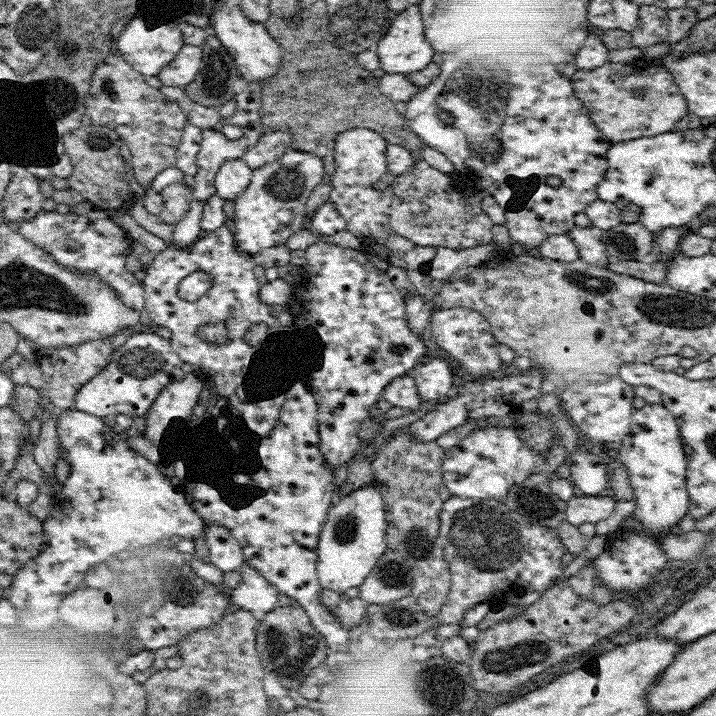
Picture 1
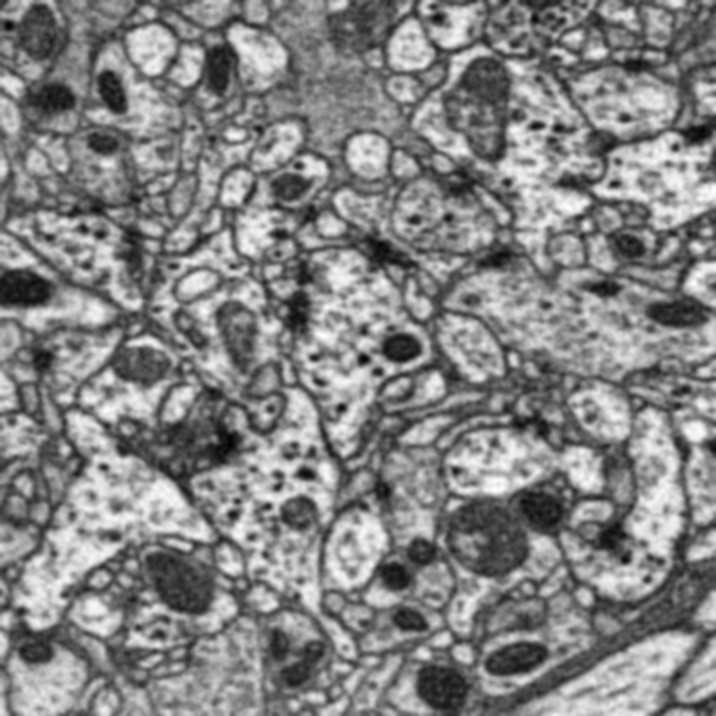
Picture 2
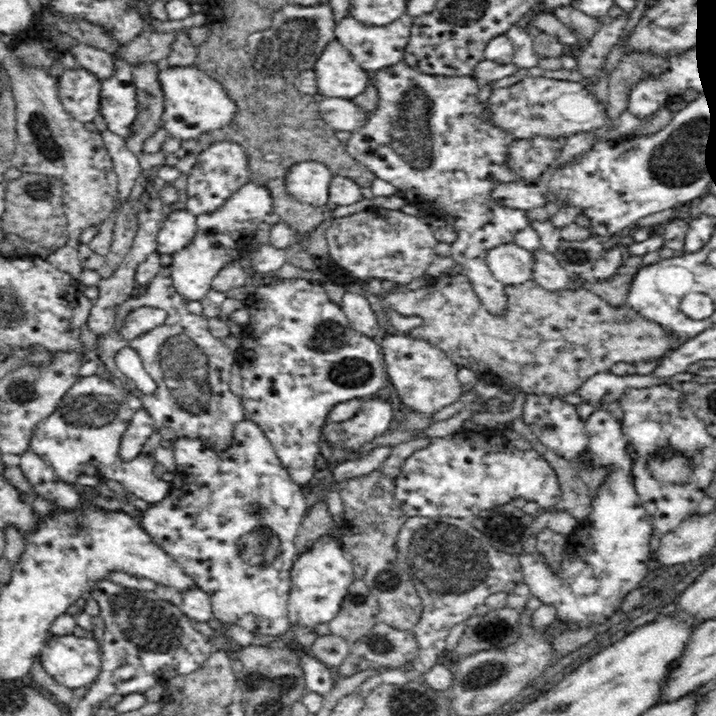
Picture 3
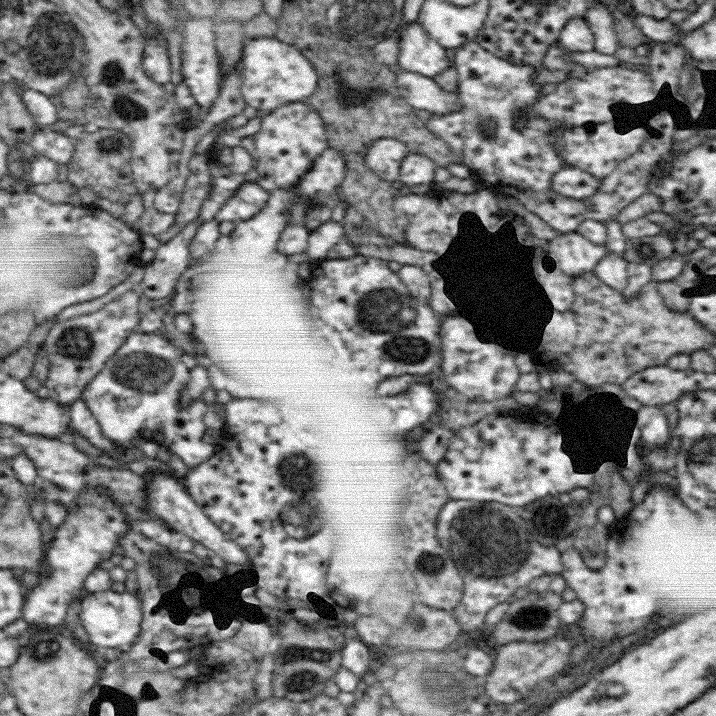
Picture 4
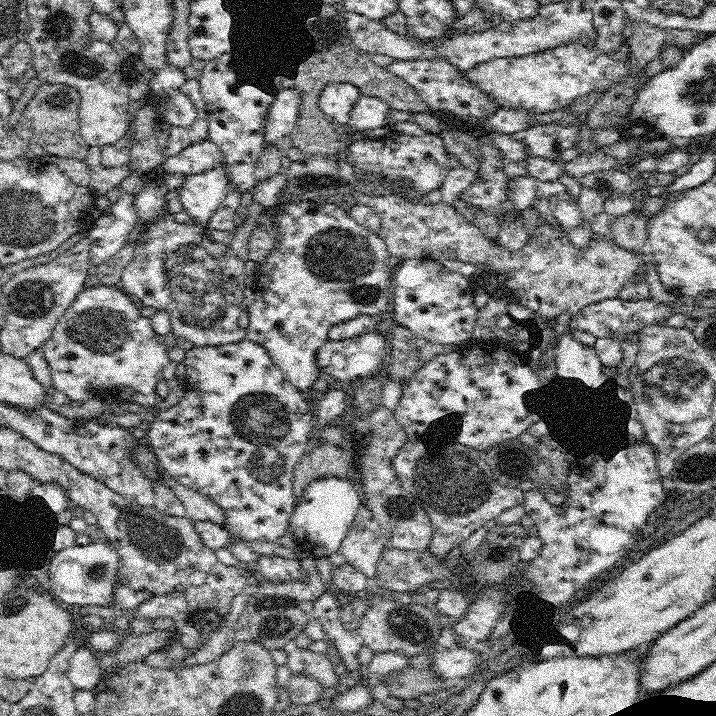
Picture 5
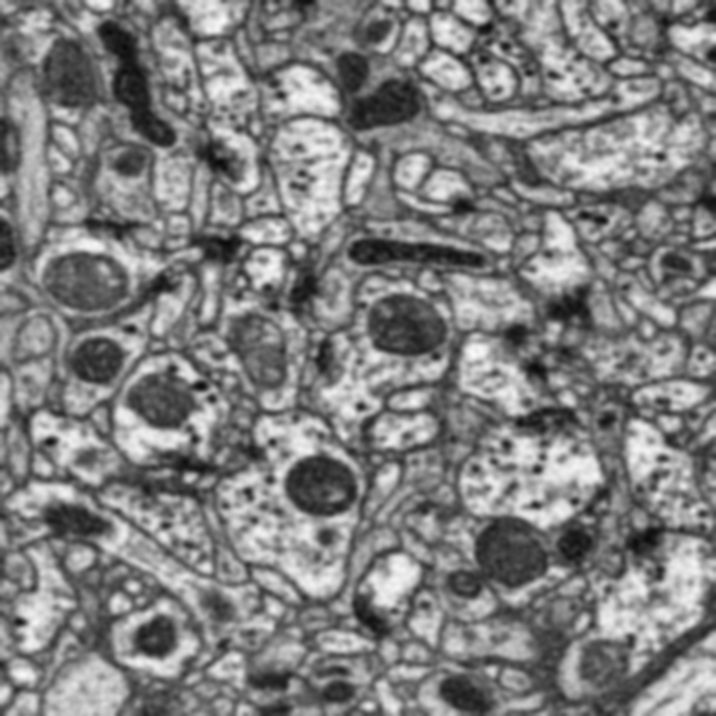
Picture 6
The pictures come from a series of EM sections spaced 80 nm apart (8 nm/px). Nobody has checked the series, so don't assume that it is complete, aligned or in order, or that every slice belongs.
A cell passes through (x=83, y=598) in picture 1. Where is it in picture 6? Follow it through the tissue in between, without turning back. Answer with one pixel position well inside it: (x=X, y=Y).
(x=156, y=641)

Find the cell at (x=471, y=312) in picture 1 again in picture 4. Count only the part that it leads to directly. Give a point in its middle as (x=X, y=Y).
(x=478, y=361)

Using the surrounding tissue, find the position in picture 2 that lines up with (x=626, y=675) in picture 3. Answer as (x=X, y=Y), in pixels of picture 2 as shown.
(x=657, y=670)

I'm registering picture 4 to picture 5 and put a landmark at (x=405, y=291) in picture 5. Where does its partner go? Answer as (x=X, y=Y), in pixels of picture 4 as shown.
(x=452, y=352)

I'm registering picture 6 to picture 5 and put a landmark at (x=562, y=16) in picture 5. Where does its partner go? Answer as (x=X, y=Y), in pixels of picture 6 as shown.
(x=631, y=90)

